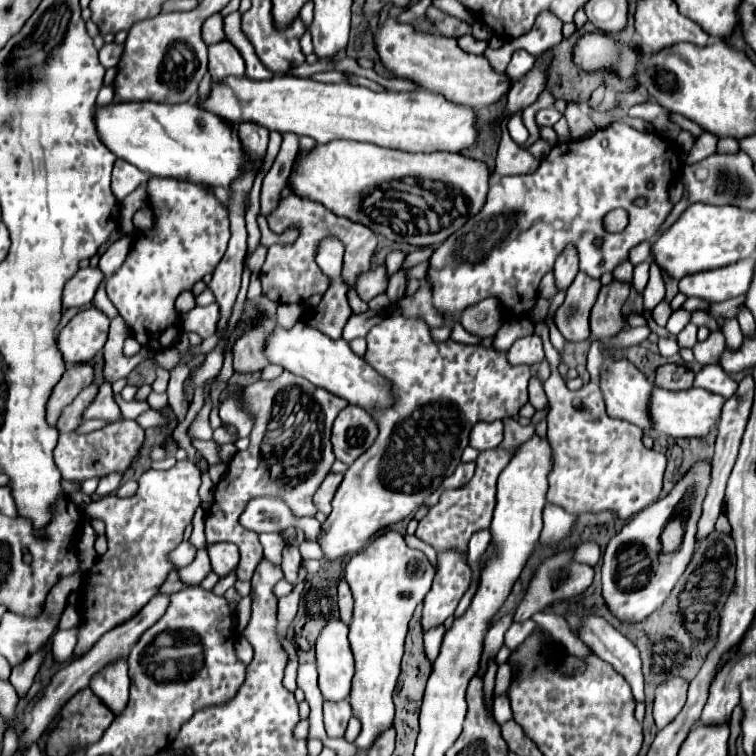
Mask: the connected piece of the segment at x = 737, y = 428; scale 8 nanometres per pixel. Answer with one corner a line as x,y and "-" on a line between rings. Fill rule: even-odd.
745,376
741,382
739,382
739,388
737,392
725,402
725,408
723,408
723,414
721,414
721,422
717,426
717,440
715,440
715,456
713,456
713,472
711,472
711,486
707,490
707,498
703,502
703,514
699,518
699,532
697,532
697,540
701,540
703,536
707,536
713,526
715,526
715,520
719,516
719,512
723,510
723,496
725,496
725,484
727,484
727,478
731,474
731,468
735,464
735,458
737,458
737,450
739,450
739,444
741,444
741,436
743,436
743,430
745,430
745,424
749,420
749,414
751,414
751,404
753,404
753,392
755,392
755,386
753,386
753,376

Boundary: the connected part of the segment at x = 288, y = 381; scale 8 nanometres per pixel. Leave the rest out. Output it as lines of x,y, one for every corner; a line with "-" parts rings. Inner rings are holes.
283,372
275,380
269,382
259,380
247,386
243,398
249,410
253,410
255,414
255,426
249,436
251,444
245,452
237,452
231,458
227,474
215,486
215,502
205,518
205,536
209,544
215,542
237,544
240,553
237,579
251,580
257,564
263,560
263,546
259,544
255,532
239,524
239,516
245,510
245,504
255,496
281,494
287,502
291,502
293,514
315,516
317,508
313,506
311,498
315,490
321,486
323,478
329,474
331,464
335,462
329,436
331,436
333,420
347,406
347,400
319,386
313,386
309,380
289,372
-
271,466
281,466
279,478
271,478

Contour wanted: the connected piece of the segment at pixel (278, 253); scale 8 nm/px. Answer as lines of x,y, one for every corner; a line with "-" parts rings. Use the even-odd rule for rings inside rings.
283,192
283,200
279,208
267,216
269,228
275,234
283,234
285,230
297,226
299,236
293,244
273,244
269,246
265,264
261,268
261,286
263,296
267,296
275,304
303,304
313,294
325,294
327,286
331,286
331,278
321,272
321,268
315,262
315,248
321,238
325,236
337,236
345,244
345,260
343,260
343,282
347,286
355,286
359,276
371,270
371,258
377,248
377,234
369,230
367,226
361,226
349,218
331,214
325,206
319,202
313,202
309,198
301,198
293,192

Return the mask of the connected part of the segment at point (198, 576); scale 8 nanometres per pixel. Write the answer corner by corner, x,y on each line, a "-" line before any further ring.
201,548
201,550
197,550
195,560
193,560
189,566
185,566
185,568
179,570
179,576
181,576
181,580
187,582
187,584
201,584
203,578
211,571
212,568
211,564
209,564
207,550

